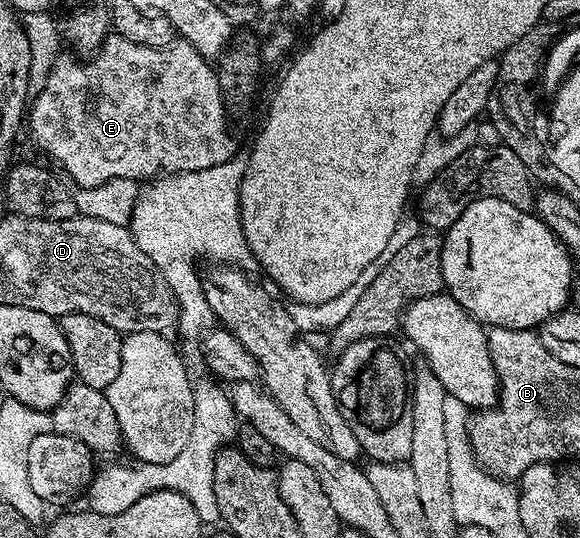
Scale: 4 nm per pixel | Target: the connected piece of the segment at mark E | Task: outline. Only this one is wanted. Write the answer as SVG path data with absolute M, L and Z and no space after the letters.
M111 33L106 36L97 50L84 63L78 63L73 56L67 53L60 54L53 69L49 69L49 77L42 87L34 92L29 103L29 127L31 123L31 139L52 159L59 163L64 171L62 174L76 188L93 187L105 184L113 178L131 178L136 181L150 181L160 173L174 173L176 171L196 171L197 169L213 169L213 165L221 165L237 154L235 139L227 132L227 119L229 112L223 101L223 94L219 88L219 76L216 68L211 67L208 60L191 43L176 41L168 47L150 47L137 45L133 41L125 41L125 37Z

